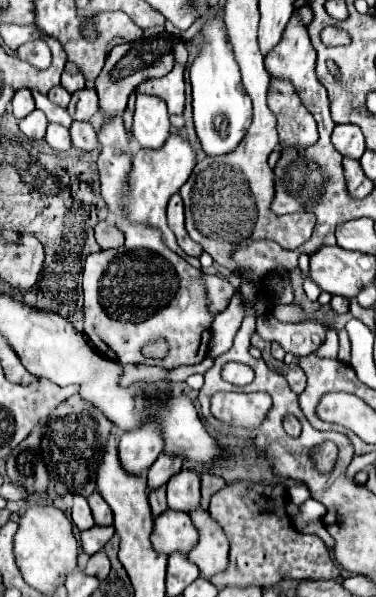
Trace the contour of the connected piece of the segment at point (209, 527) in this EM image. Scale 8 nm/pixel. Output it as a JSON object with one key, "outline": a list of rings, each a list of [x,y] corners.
{"outline":[[[202,508],[192,510],[190,518],[200,534],[200,542],[188,554],[188,558],[198,566],[200,576],[212,578],[228,566],[228,540],[224,538],[220,526]]]}

